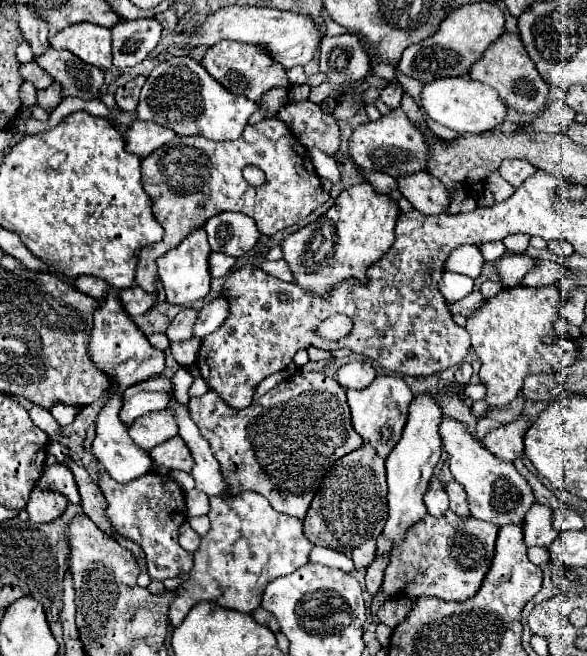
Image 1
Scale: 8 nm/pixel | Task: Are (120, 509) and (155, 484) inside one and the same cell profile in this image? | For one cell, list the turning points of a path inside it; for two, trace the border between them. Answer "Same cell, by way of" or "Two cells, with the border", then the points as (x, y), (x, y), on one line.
Same cell, by way of (134, 486)

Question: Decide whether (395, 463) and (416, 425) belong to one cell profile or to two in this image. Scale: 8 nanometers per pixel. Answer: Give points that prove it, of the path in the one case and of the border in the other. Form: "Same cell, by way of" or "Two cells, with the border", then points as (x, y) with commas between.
Same cell, by way of (408, 444)

